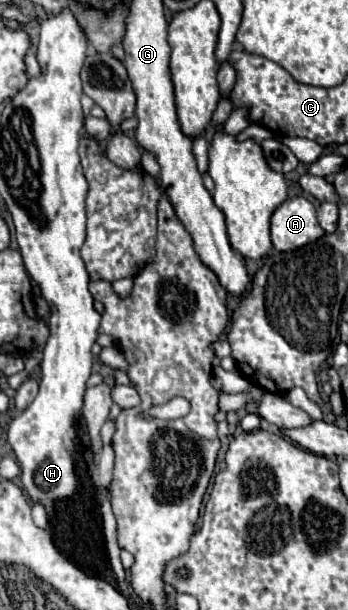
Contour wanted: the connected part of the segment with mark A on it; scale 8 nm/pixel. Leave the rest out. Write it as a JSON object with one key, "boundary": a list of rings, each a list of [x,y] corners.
{"boundary":[[[304,197],[286,199],[276,207],[270,219],[270,233],[276,251],[292,251],[314,243],[324,235],[314,205]]]}

